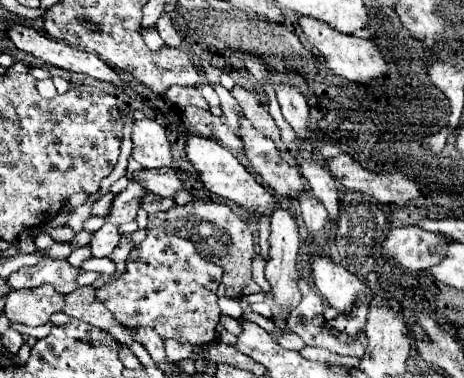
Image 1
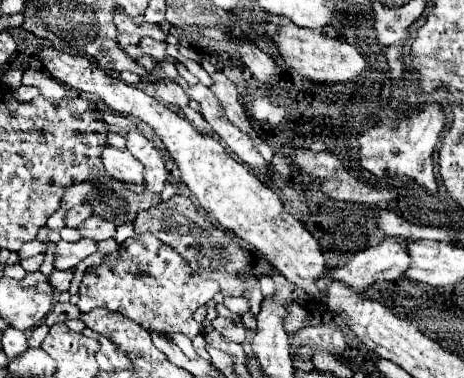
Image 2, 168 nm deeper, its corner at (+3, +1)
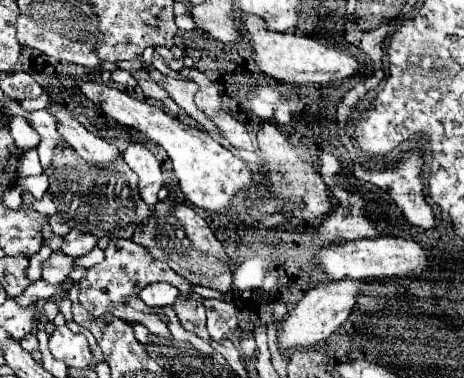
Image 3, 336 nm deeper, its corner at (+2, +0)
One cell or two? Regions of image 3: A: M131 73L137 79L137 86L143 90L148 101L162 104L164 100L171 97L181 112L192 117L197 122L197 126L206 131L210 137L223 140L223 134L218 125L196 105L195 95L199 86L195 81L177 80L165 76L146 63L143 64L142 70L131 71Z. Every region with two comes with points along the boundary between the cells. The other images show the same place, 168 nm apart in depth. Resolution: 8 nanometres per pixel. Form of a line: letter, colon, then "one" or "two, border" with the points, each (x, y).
A: two, border (143, 69), (157, 82), (171, 96)

